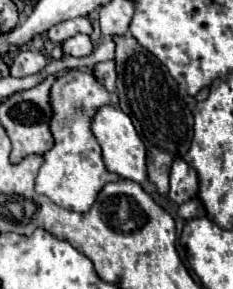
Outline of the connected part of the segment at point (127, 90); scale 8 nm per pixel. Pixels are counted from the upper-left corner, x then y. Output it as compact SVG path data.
M132 36L114 38L116 42L116 70L120 108L132 118L136 132L146 144L148 178L162 194L168 192L170 166L176 158L184 158L192 142L192 114L176 86L174 78L164 70L164 64L148 50L144 50Z

